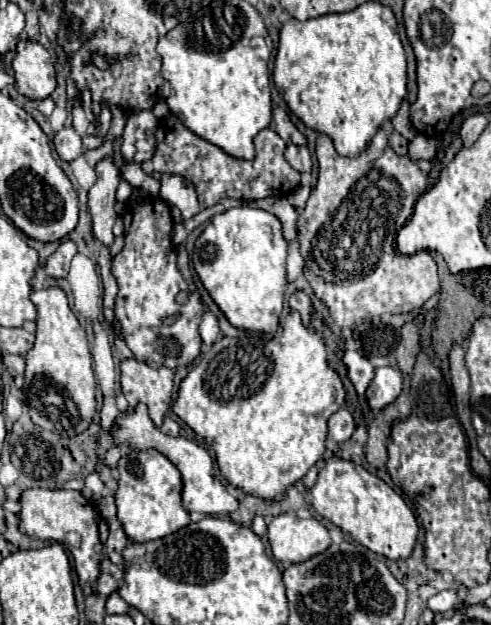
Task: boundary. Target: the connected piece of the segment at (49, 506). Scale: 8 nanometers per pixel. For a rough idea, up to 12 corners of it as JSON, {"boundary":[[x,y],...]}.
{"boundary":[[30,488],[20,532],[56,540],[86,594],[106,560],[94,502],[74,490]]}

